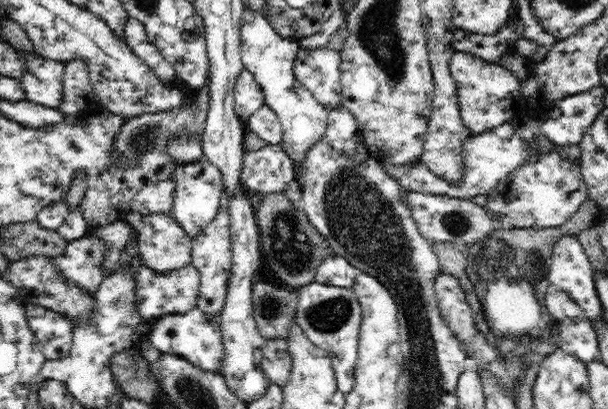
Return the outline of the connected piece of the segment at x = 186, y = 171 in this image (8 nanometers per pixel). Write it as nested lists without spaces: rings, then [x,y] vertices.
[[[201,159],[191,164],[180,165],[173,171],[175,182],[175,199],[171,214],[180,223],[191,239],[201,235],[201,231],[213,221],[223,203],[224,183],[222,173],[207,159]]]

